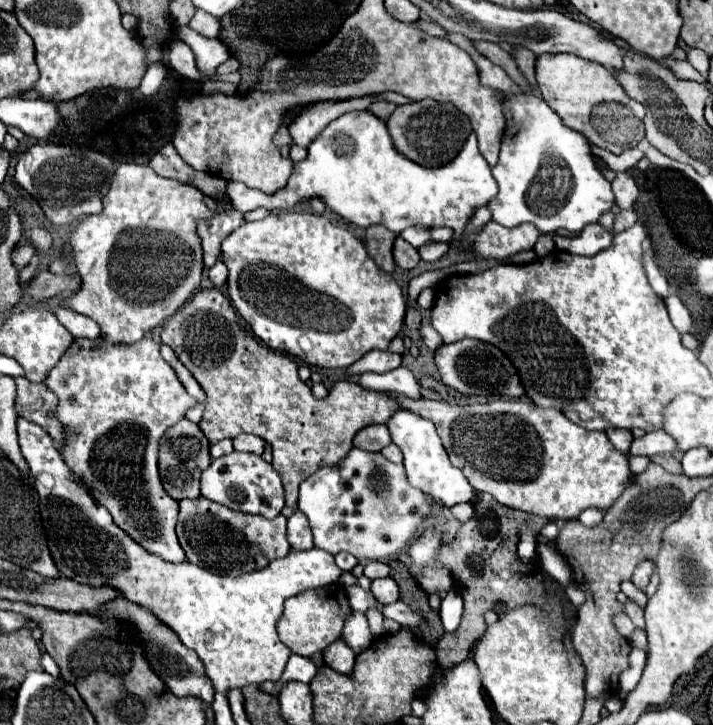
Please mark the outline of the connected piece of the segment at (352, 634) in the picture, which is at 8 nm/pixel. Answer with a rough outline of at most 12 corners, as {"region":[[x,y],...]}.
{"region":[[352,612],[340,640],[354,654],[370,646],[366,614]]}

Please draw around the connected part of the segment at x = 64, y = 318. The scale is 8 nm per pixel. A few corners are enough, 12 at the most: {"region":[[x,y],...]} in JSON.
{"region":[[66,308],[54,314],[74,338],[98,338],[100,326]]}

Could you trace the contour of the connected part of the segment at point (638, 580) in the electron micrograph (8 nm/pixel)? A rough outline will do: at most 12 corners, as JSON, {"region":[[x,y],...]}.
{"region":[[640,562],[634,570],[632,582],[640,590],[646,588],[654,564]]}

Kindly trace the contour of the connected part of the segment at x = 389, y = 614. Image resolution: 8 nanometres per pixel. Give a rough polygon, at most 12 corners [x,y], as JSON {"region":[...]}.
{"region":[[404,602],[384,606],[384,618],[416,626],[420,616]]}

